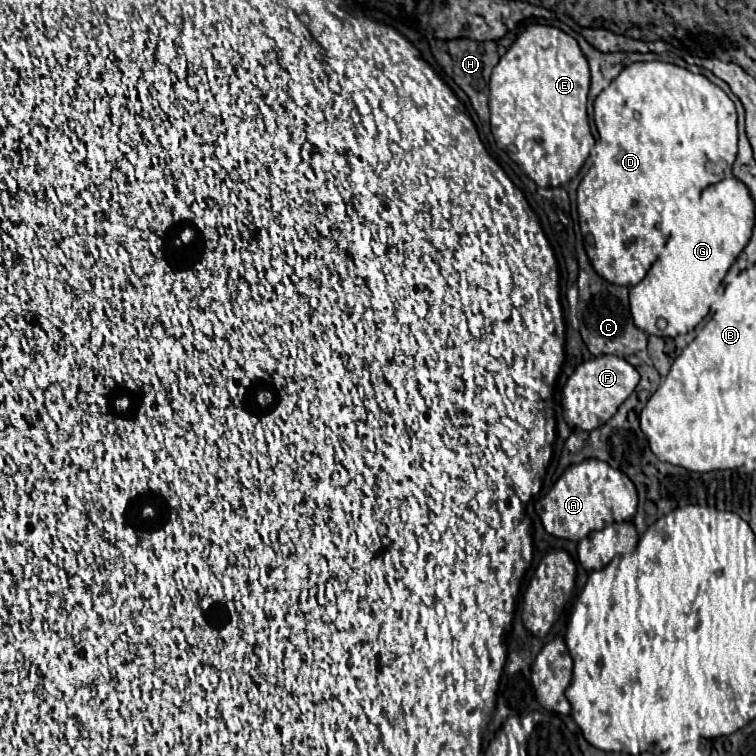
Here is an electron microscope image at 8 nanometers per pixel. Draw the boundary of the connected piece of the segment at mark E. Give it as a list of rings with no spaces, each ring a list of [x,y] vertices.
[[[529,25],[495,65],[489,81],[490,126],[495,143],[537,186],[567,184],[591,155],[587,93],[587,59],[579,43],[555,27]]]

